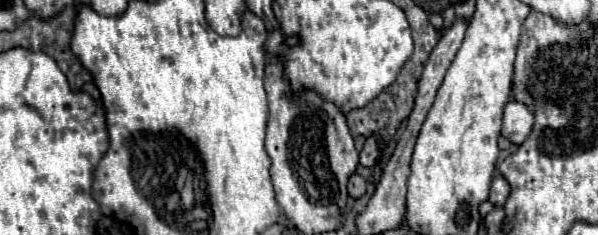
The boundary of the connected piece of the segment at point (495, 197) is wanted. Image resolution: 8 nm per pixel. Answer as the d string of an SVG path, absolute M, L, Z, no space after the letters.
M496 175L490 185L490 199L488 201L494 205L504 205L508 195L510 195L510 185L506 183L506 179L502 175Z

